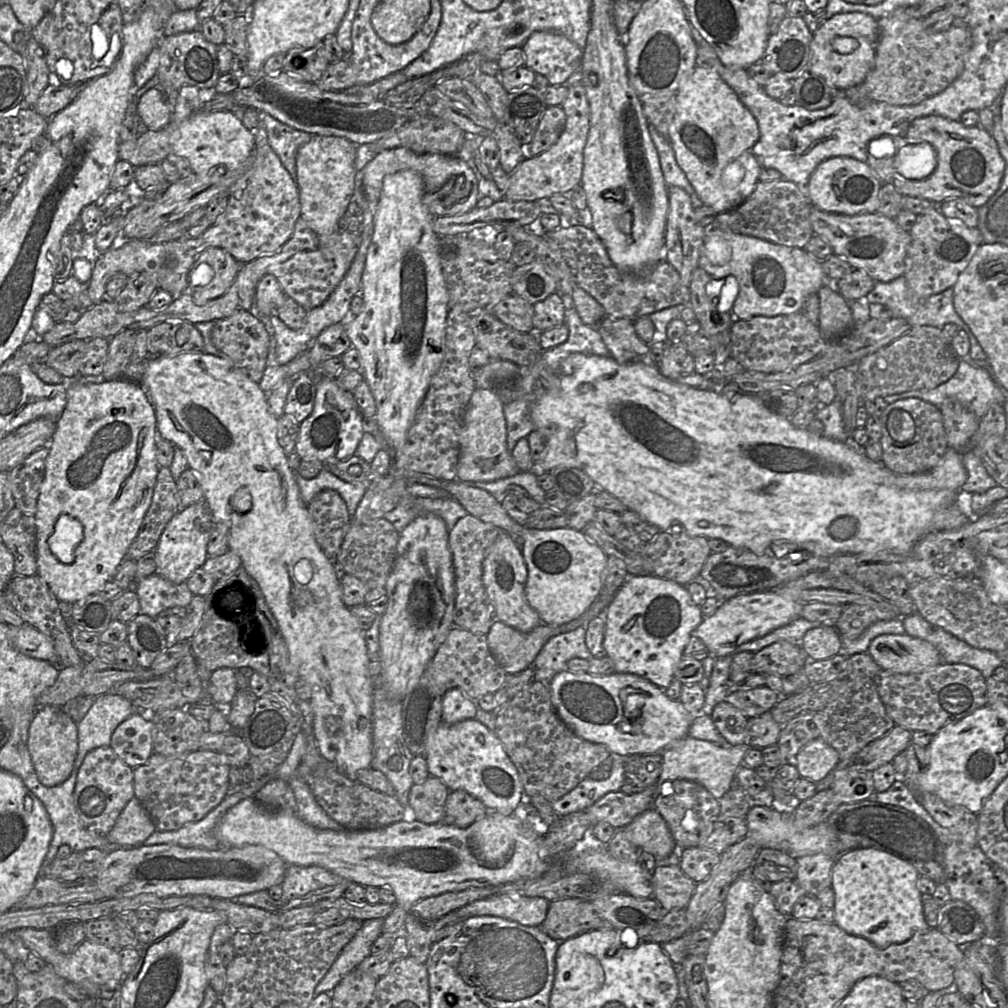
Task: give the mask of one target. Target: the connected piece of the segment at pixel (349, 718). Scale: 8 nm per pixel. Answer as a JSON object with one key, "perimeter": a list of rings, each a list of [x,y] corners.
{"perimeter":[[[187,352],[176,356],[150,357],[146,360],[145,374],[141,385],[147,392],[156,415],[156,430],[158,436],[181,449],[185,455],[188,467],[198,476],[204,493],[204,502],[211,511],[214,521],[222,523],[227,528],[229,549],[236,552],[241,560],[242,567],[258,583],[265,601],[276,619],[280,631],[285,639],[293,665],[297,668],[299,679],[304,679],[311,688],[309,699],[313,710],[313,730],[320,754],[348,777],[352,777],[359,769],[371,767],[373,755],[372,743],[372,703],[373,686],[369,673],[369,660],[367,656],[364,631],[349,608],[342,601],[340,580],[333,570],[334,561],[329,560],[318,546],[312,523],[307,511],[307,505],[302,501],[295,473],[288,465],[288,456],[283,452],[277,441],[277,418],[271,413],[267,403],[267,393],[262,391],[257,383],[249,378],[242,370],[236,368],[228,359],[214,356],[204,352]]]}

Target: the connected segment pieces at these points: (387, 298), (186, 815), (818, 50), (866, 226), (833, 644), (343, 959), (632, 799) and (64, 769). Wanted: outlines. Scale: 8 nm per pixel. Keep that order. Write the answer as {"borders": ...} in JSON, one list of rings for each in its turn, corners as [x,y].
{"borders":[[[[401,170],[393,174],[388,174],[384,177],[379,201],[373,208],[374,231],[371,243],[367,250],[365,266],[362,274],[360,291],[360,295],[363,299],[362,311],[357,316],[352,316],[353,319],[350,322],[344,323],[345,331],[350,339],[352,347],[356,348],[360,354],[360,371],[364,380],[367,382],[376,403],[377,412],[375,422],[385,437],[390,451],[394,451],[404,445],[407,431],[412,425],[417,410],[427,393],[431,378],[438,371],[444,357],[449,297],[439,256],[440,236],[433,231],[433,218],[434,217],[428,212],[423,202],[423,180],[417,172],[413,170]]],[[[198,749],[182,755],[164,756],[153,752],[147,763],[134,769],[134,792],[152,818],[157,830],[177,830],[189,822],[195,822],[206,816],[227,795],[230,783],[231,766],[217,751]]],[[[861,12],[835,14],[813,34],[809,64],[829,86],[845,91],[864,83],[874,66],[878,38],[879,25],[874,17]]],[[[813,206],[810,222],[814,234],[826,240],[833,254],[845,259],[853,269],[865,272],[875,282],[891,282],[904,276],[910,234],[900,228],[894,219],[879,213],[855,216],[833,214]]],[[[820,624],[805,633],[800,645],[810,660],[824,660],[841,652],[841,637],[834,626]]],[[[383,918],[363,921],[361,929],[342,949],[328,972],[315,987],[314,996],[331,992],[346,974],[371,954],[373,942],[382,934],[383,923]]],[[[656,785],[648,786],[642,792],[633,794],[610,792],[585,811],[590,815],[592,824],[607,822],[616,829],[620,829],[651,808],[656,795]]],[[[39,707],[28,732],[28,750],[39,781],[48,787],[57,786],[69,778],[78,752],[77,723],[61,707]]]]}

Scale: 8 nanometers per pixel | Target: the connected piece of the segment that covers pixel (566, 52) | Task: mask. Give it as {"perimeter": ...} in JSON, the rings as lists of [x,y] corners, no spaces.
{"perimeter":[[[536,31],[523,44],[525,67],[543,75],[550,85],[565,85],[568,78],[581,68],[583,50],[566,36],[551,31]]]}

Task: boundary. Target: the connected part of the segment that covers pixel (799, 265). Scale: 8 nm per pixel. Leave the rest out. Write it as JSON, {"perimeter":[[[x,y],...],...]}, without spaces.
{"perimeter":[[[711,228],[706,230],[699,267],[713,279],[725,279],[730,275],[737,279],[738,295],[731,312],[734,319],[740,320],[800,312],[811,294],[817,294],[823,285],[831,282],[823,270],[822,261],[805,249]]]}

